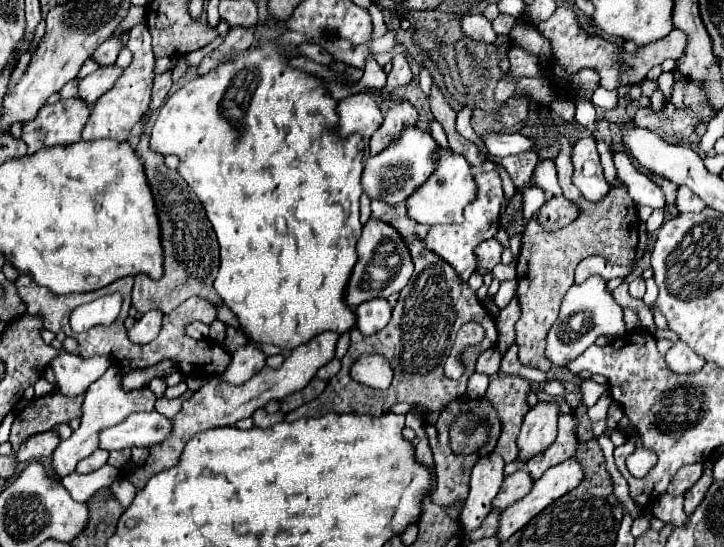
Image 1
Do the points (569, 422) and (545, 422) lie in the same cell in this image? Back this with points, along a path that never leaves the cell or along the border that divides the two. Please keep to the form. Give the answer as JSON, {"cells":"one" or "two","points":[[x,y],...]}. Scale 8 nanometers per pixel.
{"cells":"two","points":[[526,463],[532,457],[547,451],[554,444],[557,437],[559,415]]}

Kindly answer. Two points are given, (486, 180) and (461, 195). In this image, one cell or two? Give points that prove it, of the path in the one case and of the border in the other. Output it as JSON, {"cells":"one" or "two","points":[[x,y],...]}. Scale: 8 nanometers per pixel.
{"cells":"two","points":[[431,226],[462,223],[464,220],[464,209],[466,205],[469,205],[474,200],[477,193],[473,170]]}

